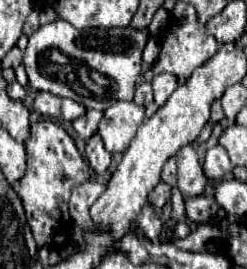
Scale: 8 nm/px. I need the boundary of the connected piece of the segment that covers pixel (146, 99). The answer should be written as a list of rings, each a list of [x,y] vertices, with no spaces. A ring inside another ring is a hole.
[[[140,83],[138,87],[136,87],[136,95],[134,95],[134,103],[136,105],[142,105],[142,107],[146,107],[146,105],[150,105],[154,99],[152,99],[152,85],[150,83]]]

